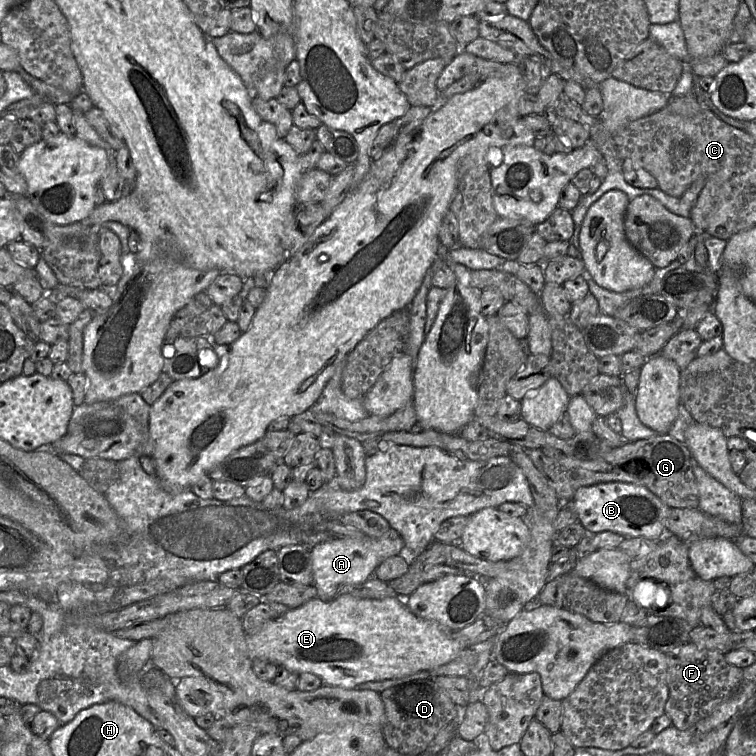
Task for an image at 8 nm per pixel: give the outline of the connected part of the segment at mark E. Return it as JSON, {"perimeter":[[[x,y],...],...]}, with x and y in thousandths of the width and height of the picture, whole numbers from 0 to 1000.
{"perimeter":[[[455,784],[438,795],[411,792],[357,820],[341,837],[327,840],[325,851],[332,873],[349,872],[394,893],[413,890],[434,907],[471,911],[484,902],[526,898],[556,888],[567,889],[601,873],[612,857],[597,837],[577,823],[552,816],[537,802],[536,791],[526,787],[499,794]]]}

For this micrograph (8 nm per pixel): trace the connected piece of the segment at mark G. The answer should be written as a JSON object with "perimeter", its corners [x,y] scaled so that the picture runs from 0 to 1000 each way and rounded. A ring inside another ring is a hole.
{"perimeter":[[[884,573],[837,585],[827,583],[787,607],[766,607],[747,601],[739,606],[728,606],[710,593],[697,595],[697,601],[743,665],[755,661],[767,644],[827,638],[856,646],[885,672],[925,671],[923,643],[913,612],[914,599],[906,586]]]}

